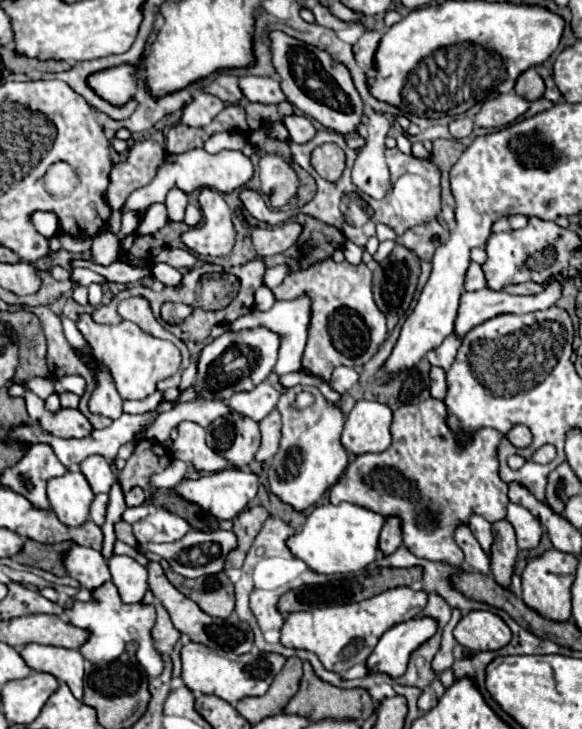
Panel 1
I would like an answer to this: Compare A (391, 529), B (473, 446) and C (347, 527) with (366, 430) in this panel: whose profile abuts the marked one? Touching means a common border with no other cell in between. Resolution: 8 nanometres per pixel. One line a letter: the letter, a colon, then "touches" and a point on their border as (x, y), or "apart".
A: apart
B: touches (390, 443)
C: apart

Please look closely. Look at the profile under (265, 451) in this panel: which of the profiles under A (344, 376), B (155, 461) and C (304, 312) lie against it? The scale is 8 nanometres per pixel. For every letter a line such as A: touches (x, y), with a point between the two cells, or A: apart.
A: apart
B: apart
C: apart

